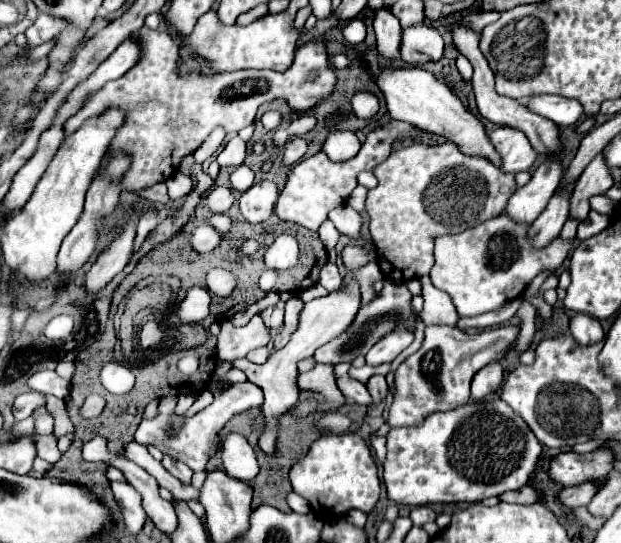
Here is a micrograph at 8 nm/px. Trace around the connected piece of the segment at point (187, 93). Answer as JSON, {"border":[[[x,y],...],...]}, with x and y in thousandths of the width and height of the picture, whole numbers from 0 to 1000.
{"border":[[[230,50],[217,68],[233,76],[233,109],[227,109],[195,145],[176,149],[176,157],[159,164],[105,227],[105,249],[111,249],[124,241],[140,215],[156,212],[179,193],[201,204],[201,230],[182,252],[179,271],[201,274],[214,289],[214,311],[208,311],[208,326],[201,326],[201,348],[208,352],[266,337],[288,311],[295,289],[314,282],[346,234],[356,230],[366,245],[385,245],[407,227],[417,193],[440,182],[462,186],[469,204],[498,204],[514,186],[527,182],[543,153],[543,134],[530,116],[523,72],[481,87],[472,123],[456,134],[398,127],[333,145],[317,134],[308,134],[304,142],[282,134],[288,120],[285,83],[266,57]]]}

